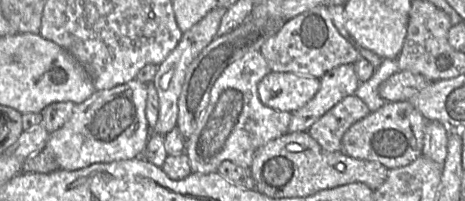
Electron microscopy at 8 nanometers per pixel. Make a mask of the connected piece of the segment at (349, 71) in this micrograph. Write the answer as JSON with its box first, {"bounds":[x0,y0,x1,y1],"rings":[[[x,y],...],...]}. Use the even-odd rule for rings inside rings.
{"bounds":[288,64,360,133],"rings":[[[354,64],[333,68],[320,78],[317,94],[301,109],[292,113],[288,133],[308,132],[310,127],[344,98],[354,95],[360,81]]]}

